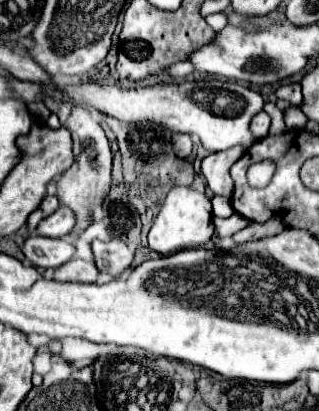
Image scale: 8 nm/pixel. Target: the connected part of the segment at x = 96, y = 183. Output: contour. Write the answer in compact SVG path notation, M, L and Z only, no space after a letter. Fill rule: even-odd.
M44 95L42 101L46 103L46 107L58 115L62 127L66 127L72 133L72 141L76 147L76 163L60 177L60 181L56 181L58 187L58 199L60 203L72 207L72 211L76 211L78 223L74 227L74 231L78 229L86 229L90 225L92 219L92 199L96 199L96 203L102 203L102 199L106 197L108 189L110 189L110 167L112 167L112 151L108 145L108 139L104 135L104 129L100 127L98 119L92 115L90 109L70 103L70 101L56 101L50 95Z

